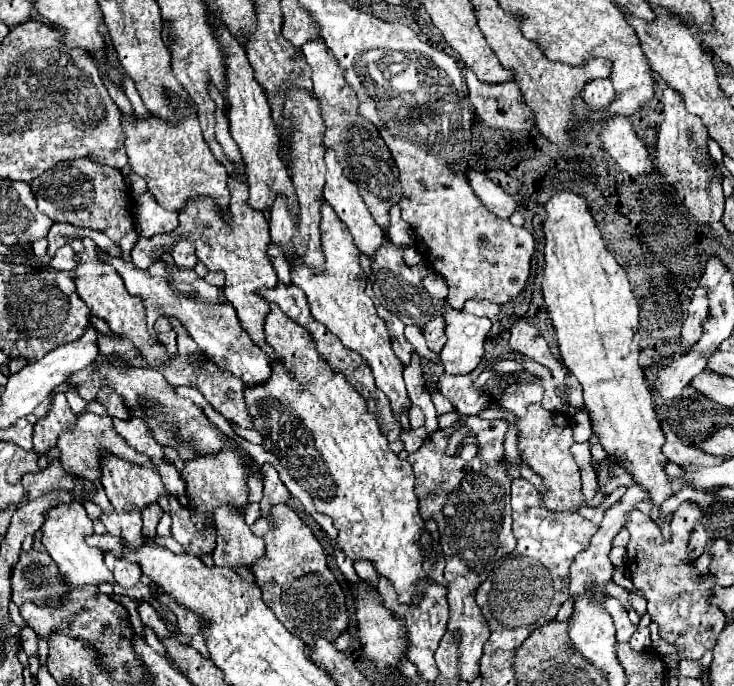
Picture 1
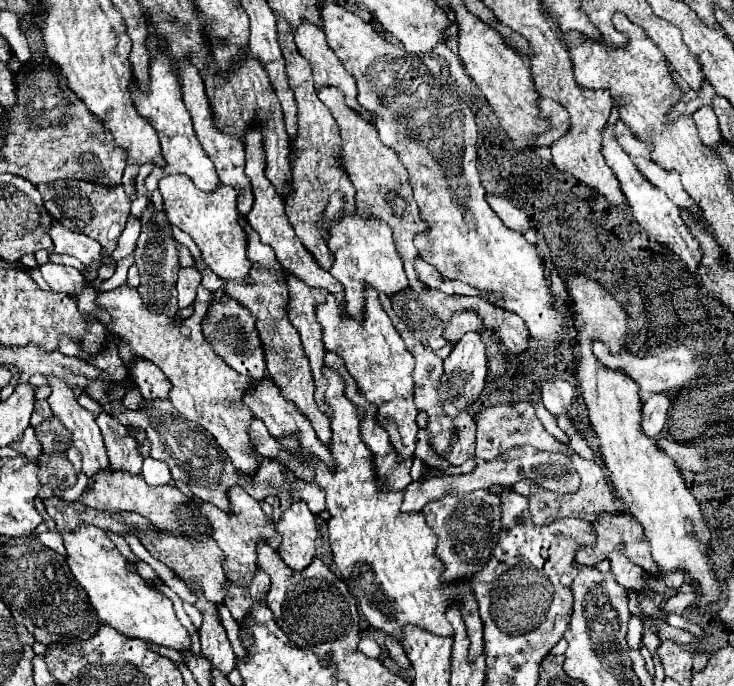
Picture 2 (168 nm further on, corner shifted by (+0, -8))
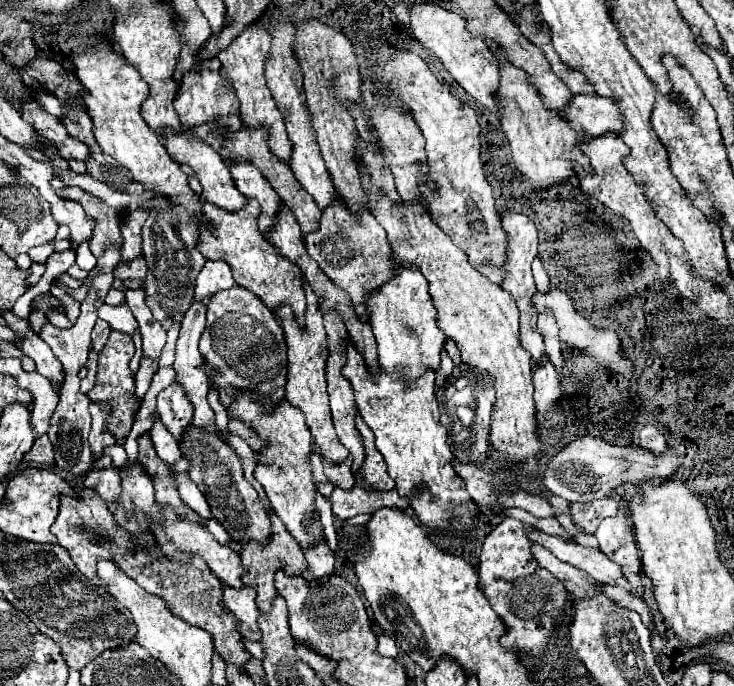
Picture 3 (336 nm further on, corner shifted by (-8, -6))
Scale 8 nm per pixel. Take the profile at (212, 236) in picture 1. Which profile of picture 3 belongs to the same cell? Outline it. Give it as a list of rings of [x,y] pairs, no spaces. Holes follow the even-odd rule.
[[[303,280],[305,292],[307,292],[307,312],[305,312],[305,328],[301,328],[295,322],[295,316],[291,312],[291,306],[281,306],[279,310],[275,310],[283,332],[285,332],[285,340],[287,340],[287,348],[289,348],[289,376],[287,376],[287,400],[297,406],[303,414],[305,414],[305,422],[313,434],[315,444],[319,446],[325,462],[329,464],[339,464],[343,462],[349,454],[347,450],[341,446],[333,422],[331,422],[331,410],[327,406],[327,380],[325,380],[325,364],[327,364],[327,334],[323,328],[323,316],[319,312],[317,300],[315,300],[315,292],[311,290],[311,286]]]

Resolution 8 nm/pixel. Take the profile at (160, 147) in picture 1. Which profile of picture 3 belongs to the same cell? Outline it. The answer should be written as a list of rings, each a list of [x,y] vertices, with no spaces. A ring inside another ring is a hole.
[[[249,200],[249,204],[239,212],[227,212],[219,206],[213,206],[209,202],[203,202],[205,216],[215,224],[213,230],[207,230],[205,226],[199,228],[199,250],[209,260],[223,260],[233,270],[233,278],[239,286],[251,290],[257,294],[263,304],[271,310],[277,310],[283,304],[289,304],[295,320],[303,324],[305,316],[305,290],[301,280],[301,270],[291,264],[287,258],[279,256],[277,248],[267,242],[257,228],[257,216],[259,216],[259,202]]]

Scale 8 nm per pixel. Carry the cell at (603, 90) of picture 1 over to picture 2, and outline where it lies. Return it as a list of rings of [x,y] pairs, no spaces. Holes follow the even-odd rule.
[[[613,106],[611,108],[611,116],[607,118],[607,126],[601,128],[601,136],[603,136],[603,156],[605,156],[605,162],[613,168],[617,180],[621,182],[621,190],[623,194],[627,196],[627,202],[629,202],[629,208],[633,212],[633,218],[639,222],[639,226],[659,244],[667,246],[669,250],[673,250],[685,264],[691,272],[697,272],[699,268],[699,260],[701,260],[701,252],[699,252],[699,244],[695,242],[695,238],[687,232],[687,226],[683,224],[681,216],[679,216],[679,208],[667,198],[667,194],[663,190],[659,190],[657,186],[651,186],[651,182],[635,168],[633,160],[629,158],[627,152],[623,152],[623,148],[619,148],[619,142],[615,140],[613,136],[613,128],[615,124],[619,122],[619,106]]]

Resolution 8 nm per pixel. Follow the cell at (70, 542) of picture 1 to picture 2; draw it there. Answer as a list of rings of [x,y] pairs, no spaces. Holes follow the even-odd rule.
[[[79,524],[79,528],[71,532],[61,532],[61,538],[67,548],[67,566],[87,592],[93,610],[103,622],[131,638],[151,640],[173,650],[189,648],[189,632],[179,622],[171,600],[165,594],[149,588],[141,576],[127,570],[127,560],[119,554],[119,550],[115,550],[115,544],[101,528],[93,524]]]

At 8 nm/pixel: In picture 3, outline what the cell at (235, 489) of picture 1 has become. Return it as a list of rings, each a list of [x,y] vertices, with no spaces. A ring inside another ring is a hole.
[[[271,514],[271,522],[273,522],[273,536],[271,536],[269,546],[261,546],[259,542],[247,542],[247,544],[243,544],[243,552],[241,552],[241,562],[245,568],[243,584],[257,590],[257,606],[261,612],[271,610],[271,602],[277,596],[277,590],[275,590],[275,572],[277,570],[283,570],[285,574],[291,574],[291,576],[301,576],[303,570],[307,568],[307,560],[303,556],[299,542],[283,526],[283,522],[279,520],[277,514]],[[253,574],[257,574],[257,576],[253,578]]]

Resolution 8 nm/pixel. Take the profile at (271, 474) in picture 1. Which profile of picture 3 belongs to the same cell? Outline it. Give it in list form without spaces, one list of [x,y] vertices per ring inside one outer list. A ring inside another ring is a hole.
[[[319,542],[305,550],[305,558],[307,558],[307,570],[303,572],[305,580],[319,580],[323,576],[335,574],[335,556],[325,542]]]

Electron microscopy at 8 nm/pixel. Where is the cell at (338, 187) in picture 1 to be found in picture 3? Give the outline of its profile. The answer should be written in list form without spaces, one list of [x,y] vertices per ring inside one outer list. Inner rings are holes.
[[[401,266],[399,276],[391,278],[367,298],[367,308],[371,314],[371,328],[379,346],[379,364],[387,372],[399,370],[405,382],[415,382],[427,372],[437,374],[441,364],[441,350],[447,336],[437,326],[437,312],[431,306],[427,280],[417,268]]]

